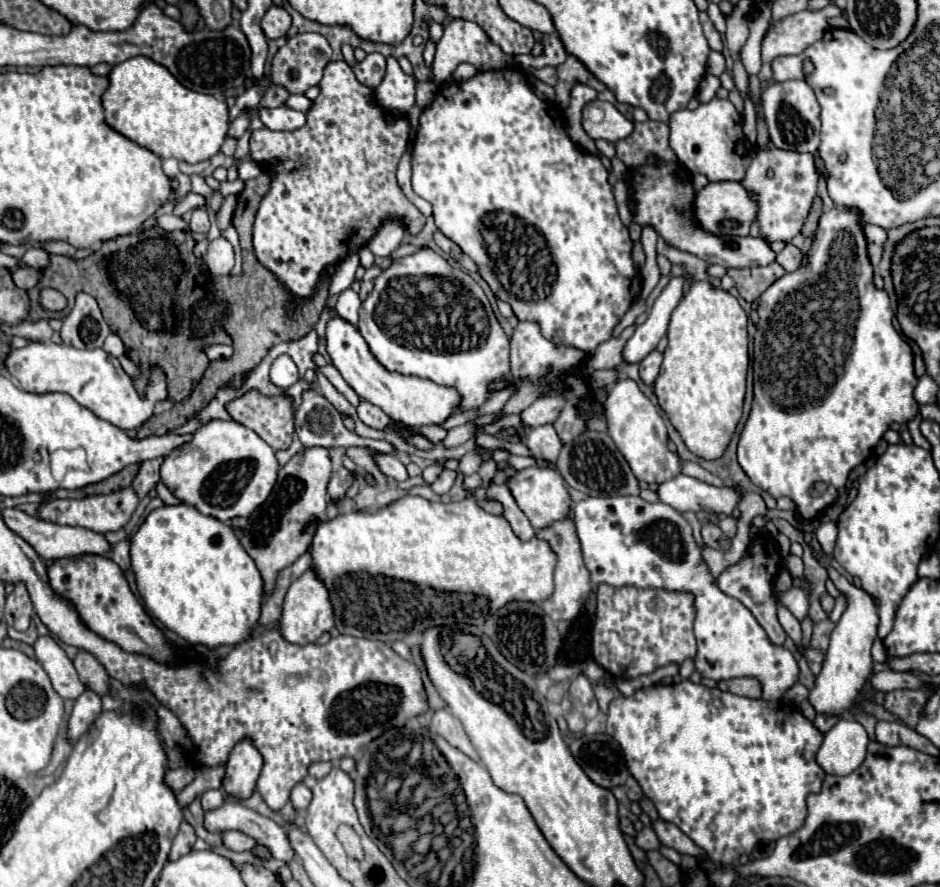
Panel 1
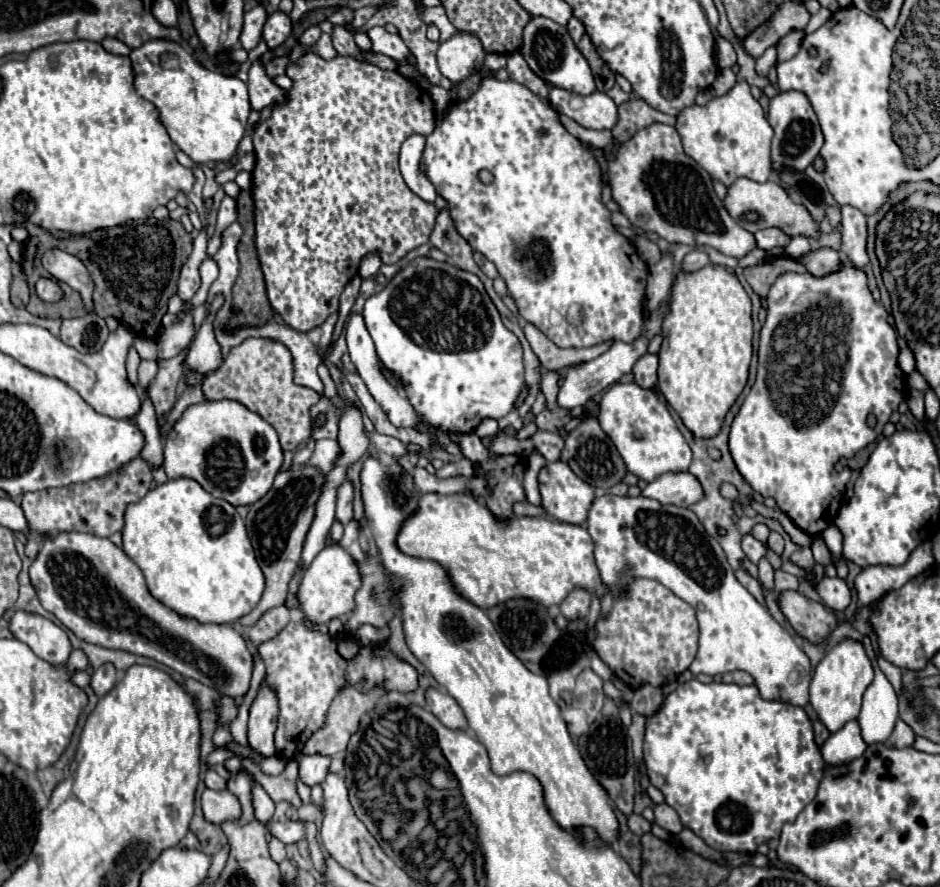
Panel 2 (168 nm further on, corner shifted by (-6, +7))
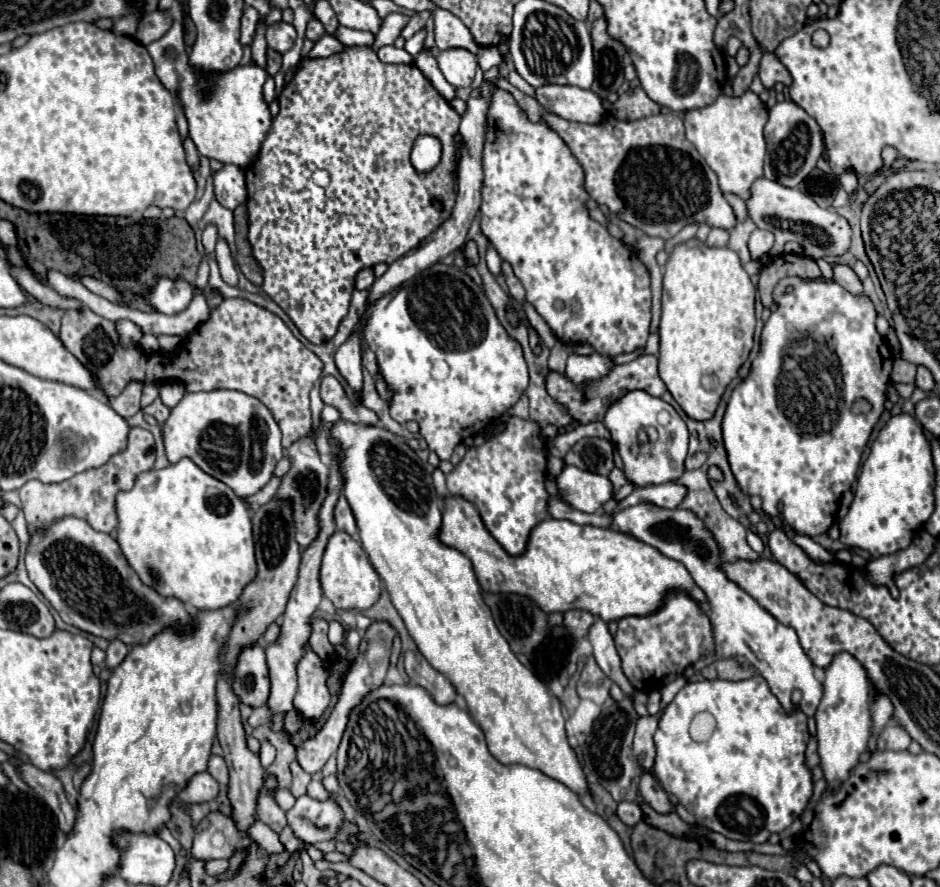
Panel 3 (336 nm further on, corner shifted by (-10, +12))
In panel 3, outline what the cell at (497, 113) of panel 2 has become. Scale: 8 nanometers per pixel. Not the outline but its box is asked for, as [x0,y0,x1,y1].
[482,90,650,356]

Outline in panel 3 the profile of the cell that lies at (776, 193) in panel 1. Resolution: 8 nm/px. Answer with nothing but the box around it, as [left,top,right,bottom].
[748,230,774,260]

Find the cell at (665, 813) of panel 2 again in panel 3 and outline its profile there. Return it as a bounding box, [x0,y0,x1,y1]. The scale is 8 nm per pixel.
[640,770,674,814]

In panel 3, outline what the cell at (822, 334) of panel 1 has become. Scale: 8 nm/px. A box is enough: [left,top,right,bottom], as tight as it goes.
[722,278,892,538]

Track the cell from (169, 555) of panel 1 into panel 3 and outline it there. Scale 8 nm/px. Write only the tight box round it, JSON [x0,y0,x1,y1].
[116,458,256,610]

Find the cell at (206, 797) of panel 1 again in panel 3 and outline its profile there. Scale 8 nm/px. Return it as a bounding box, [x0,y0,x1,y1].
[208,756,228,788]

